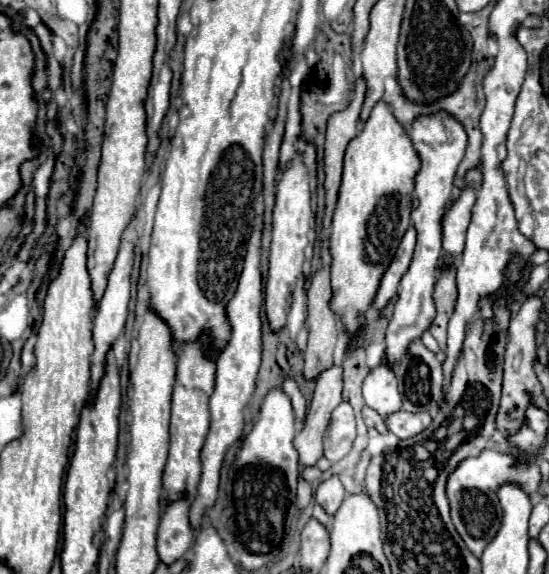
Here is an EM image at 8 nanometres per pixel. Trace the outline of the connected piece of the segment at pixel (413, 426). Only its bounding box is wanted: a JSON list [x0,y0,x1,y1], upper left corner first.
[384,411,432,439]

